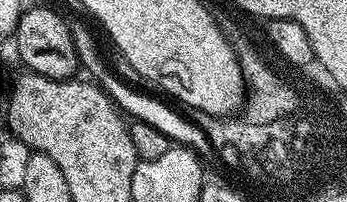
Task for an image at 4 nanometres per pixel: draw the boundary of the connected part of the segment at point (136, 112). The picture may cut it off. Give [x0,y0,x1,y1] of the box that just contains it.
[72,26,210,156]

